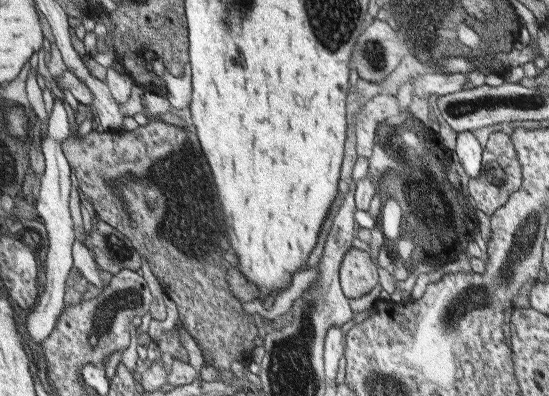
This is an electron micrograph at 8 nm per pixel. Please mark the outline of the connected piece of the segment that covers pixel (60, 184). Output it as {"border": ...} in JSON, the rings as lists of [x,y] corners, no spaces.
{"border":[[[57,99],[53,105],[51,114],[48,116],[48,132],[47,137],[43,140],[42,150],[45,157],[45,173],[39,179],[39,190],[37,194],[38,210],[40,217],[45,220],[45,228],[48,232],[45,259],[45,291],[40,296],[38,305],[29,312],[25,327],[30,332],[35,342],[43,343],[44,340],[55,329],[55,323],[66,307],[64,296],[66,295],[66,287],[70,270],[74,266],[74,260],[71,256],[71,250],[75,240],[75,226],[71,219],[69,211],[69,201],[71,199],[71,173],[69,161],[63,152],[62,142],[72,136],[70,122],[67,119],[67,109],[65,101]]]}

